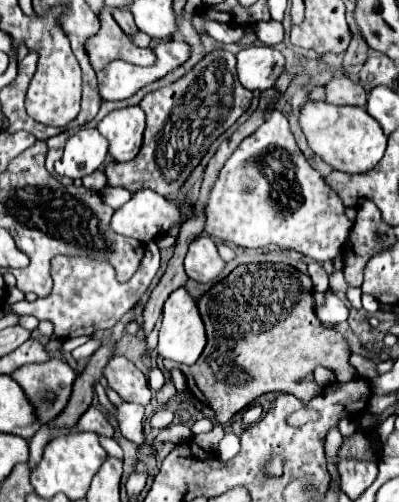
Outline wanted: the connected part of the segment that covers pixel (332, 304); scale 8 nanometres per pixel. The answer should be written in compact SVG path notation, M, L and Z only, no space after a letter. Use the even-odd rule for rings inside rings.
M331 290L325 292L325 304L317 310L317 318L323 324L335 325L346 321L348 316L349 310L345 304Z

